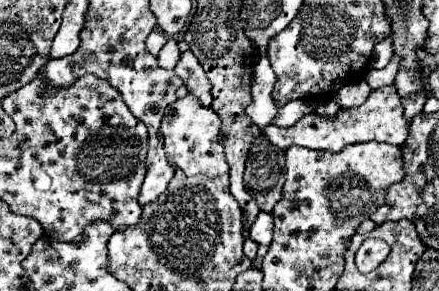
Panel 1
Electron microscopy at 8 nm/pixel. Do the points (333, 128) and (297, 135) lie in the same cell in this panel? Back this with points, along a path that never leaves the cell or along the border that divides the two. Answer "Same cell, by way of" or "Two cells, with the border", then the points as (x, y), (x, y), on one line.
Same cell, by way of (315, 136)

